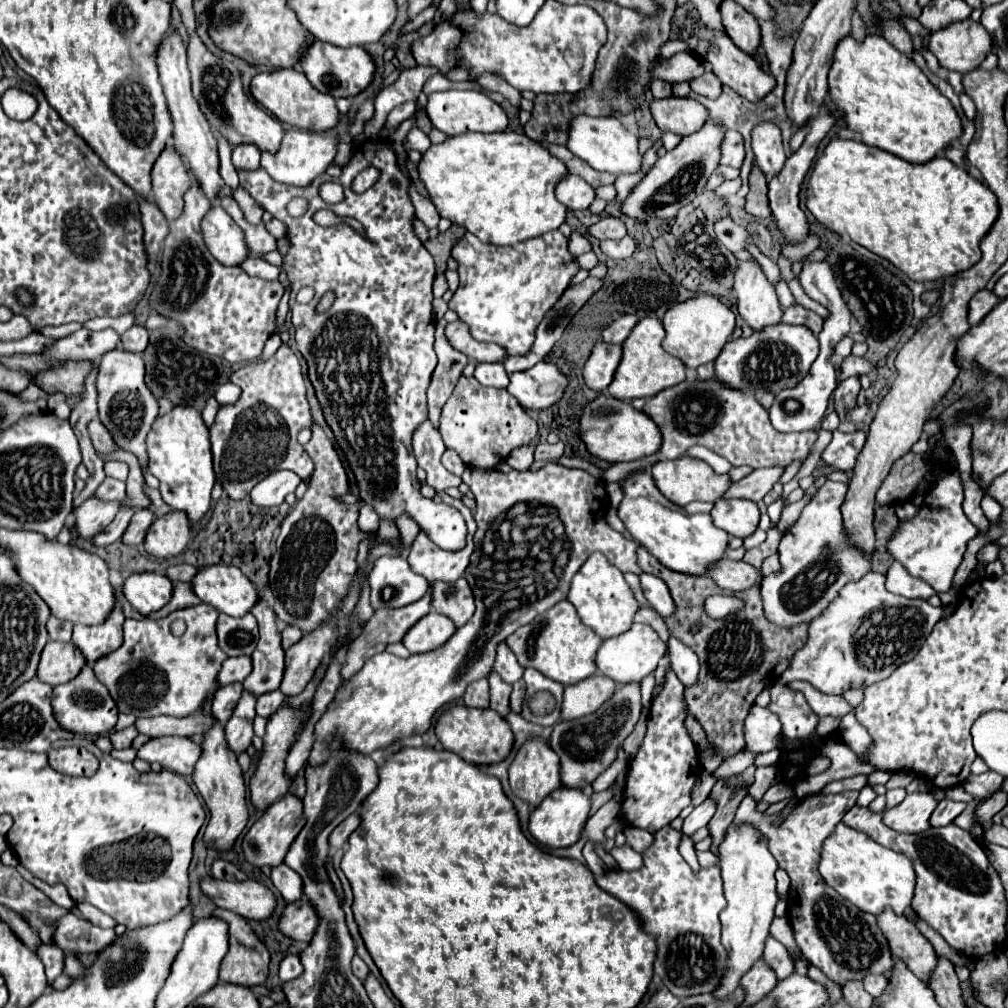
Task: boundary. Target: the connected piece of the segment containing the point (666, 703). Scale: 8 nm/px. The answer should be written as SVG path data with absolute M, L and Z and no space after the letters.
M667 672L667 682L661 694L663 696L653 698L645 738L629 762L625 800L621 804L625 820L635 828L649 830L651 834L671 824L681 810L691 804L691 788L697 782L695 776L699 770L697 748L685 728L685 718L689 712L683 698L683 684L673 672Z

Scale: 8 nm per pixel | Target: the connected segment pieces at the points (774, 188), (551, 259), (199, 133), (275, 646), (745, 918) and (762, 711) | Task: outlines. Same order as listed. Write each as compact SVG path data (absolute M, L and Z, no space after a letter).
M825 112L823 116L817 116L813 122L811 122L811 128L809 128L809 134L805 136L801 148L791 156L787 158L787 162L783 164L781 172L777 176L771 178L769 182L769 206L771 206L771 212L773 212L773 218L779 226L779 230L785 234L785 238L789 240L789 244L795 244L795 242L801 242L807 238L807 220L805 220L805 214L803 210L799 208L799 186L801 186L801 180L805 176L805 172L809 170L811 166L811 160L815 158L815 152L817 152L817 146L819 142L823 140L823 136L831 130L831 126L839 120L837 114L833 112Z
M559 230L529 238L515 246L481 244L477 236L467 232L457 242L451 256L459 262L457 272L461 284L449 302L449 310L457 312L475 340L499 344L509 356L523 356L529 352L537 324L561 298L579 270L567 250L567 238Z
M171 28L163 40L159 56L157 56L157 66L159 66L159 80L163 84L163 92L167 98L167 106L173 118L173 138L175 138L175 148L177 152L189 162L189 170L193 176L199 180L201 190L205 196L215 202L219 188L223 188L223 178L219 176L219 156L217 156L217 140L209 128L209 122L199 110L197 100L191 94L191 80L189 80L189 68L187 68L187 52L181 36Z
M259 596L257 604L251 608L251 614L259 622L259 644L251 654L253 672L245 678L243 686L251 690L255 696L273 692L281 684L283 676L283 648L281 648L281 634L277 628L277 616L269 608L267 600Z
M729 826L727 836L719 846L719 866L727 898L727 908L721 912L721 944L727 950L729 966L727 974L721 978L721 984L717 986L717 990L713 990L713 996L725 998L729 996L729 992L737 990L741 976L761 958L765 938L769 936L769 924L775 918L775 904L779 898L775 892L777 862L767 850L763 836L755 828Z
M754 704L745 718L745 750L769 752L777 748L779 732L781 732L779 718L767 708Z

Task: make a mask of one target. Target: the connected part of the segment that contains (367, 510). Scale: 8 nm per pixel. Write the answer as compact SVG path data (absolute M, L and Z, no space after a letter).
M361 505L359 508L358 524L363 532L374 532L379 529L379 517L371 505Z

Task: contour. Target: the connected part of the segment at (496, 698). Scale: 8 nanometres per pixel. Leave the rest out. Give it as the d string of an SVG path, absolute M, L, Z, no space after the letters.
M491 672L487 676L489 680L489 686L491 686L491 708L495 712L499 712L501 716L507 716L509 712L509 692L511 692L511 686L505 684L497 672Z

